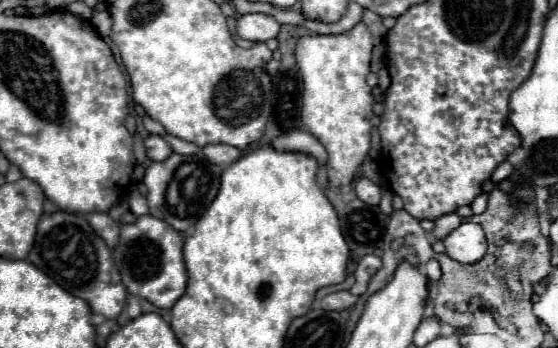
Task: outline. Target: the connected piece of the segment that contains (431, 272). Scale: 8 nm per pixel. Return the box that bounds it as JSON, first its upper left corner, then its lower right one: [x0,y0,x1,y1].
[422,259,442,289]

